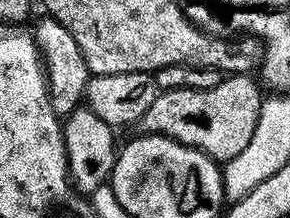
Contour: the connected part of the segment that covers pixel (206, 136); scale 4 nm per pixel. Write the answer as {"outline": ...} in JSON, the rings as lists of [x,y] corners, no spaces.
{"outline":[[[230,74],[222,77],[221,82],[215,84],[215,88],[179,88],[160,91],[151,108],[147,108],[147,112],[143,112],[143,116],[135,123],[136,129],[141,129],[138,131],[142,135],[164,134],[167,138],[174,138],[176,142],[182,142],[185,146],[203,152],[218,164],[229,162],[235,156],[239,156],[243,148],[247,148],[251,135],[255,132],[255,124],[259,120],[263,101],[262,87],[256,81],[253,83],[251,79],[249,74]]]}

